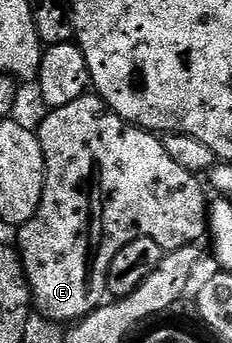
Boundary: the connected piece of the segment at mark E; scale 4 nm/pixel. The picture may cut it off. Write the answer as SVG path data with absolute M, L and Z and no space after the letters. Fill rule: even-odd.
M89 91L74 99L74 103L45 114L38 128L45 168L42 203L34 219L19 226L18 252L24 261L35 312L52 321L75 323L105 304L109 296L108 268L126 243L145 237L171 251L196 245L203 237L205 240L210 201L204 198L201 178L178 167L166 155L166 147L157 134L123 121L95 92Z

